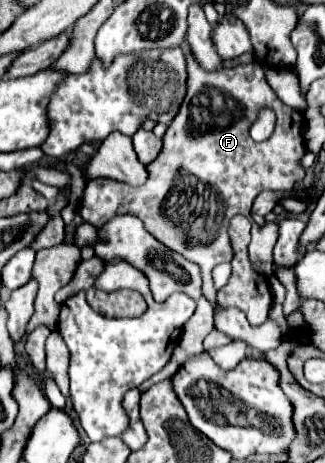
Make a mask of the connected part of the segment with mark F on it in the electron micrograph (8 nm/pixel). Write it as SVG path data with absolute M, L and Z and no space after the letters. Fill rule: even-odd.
M187 48L185 58L189 74L187 92L177 116L163 136L161 154L147 166L149 180L139 188L111 178L89 180L79 212L81 218L95 228L103 226L117 214L139 216L153 238L201 268L201 292L213 304L215 328L233 340L245 340L259 352L267 352L281 344L277 323L267 319L263 326L255 327L247 322L241 310L234 307L220 309L216 303L217 290L213 288L211 270L215 264L233 258L227 226L235 214L249 218L257 194L263 190L293 190L295 182L303 180L305 168L301 166L301 158L307 148L301 130L305 118L301 110L291 108L277 98L259 64L235 66L235 72L225 82L225 68L219 72L201 70ZM263 108L275 112L277 126L269 140L253 142L249 130Z

